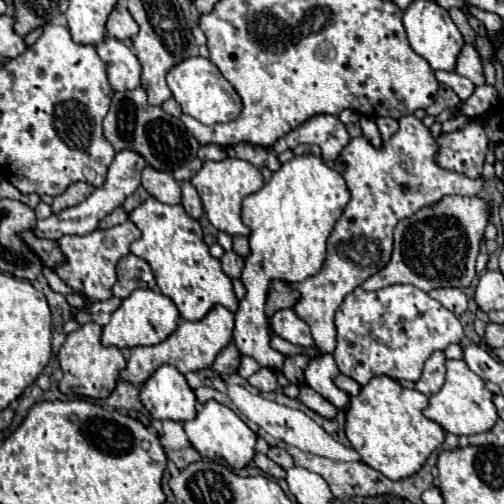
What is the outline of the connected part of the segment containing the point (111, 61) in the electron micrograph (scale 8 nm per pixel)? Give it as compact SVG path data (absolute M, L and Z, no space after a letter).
M106 38L96 46L96 52L104 60L110 86L116 92L134 90L140 86L140 62L126 44L114 38Z

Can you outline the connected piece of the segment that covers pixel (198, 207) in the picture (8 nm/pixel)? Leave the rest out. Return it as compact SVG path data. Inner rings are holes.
M182 182L182 206L186 210L186 214L194 220L198 220L202 216L202 202L200 196L196 192L196 188L190 182Z

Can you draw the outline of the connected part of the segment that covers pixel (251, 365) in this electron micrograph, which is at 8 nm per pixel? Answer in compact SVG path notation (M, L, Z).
M242 356L238 374L240 374L242 378L250 378L254 372L258 372L258 368L260 368L260 364L256 364L256 360L252 360L250 356Z

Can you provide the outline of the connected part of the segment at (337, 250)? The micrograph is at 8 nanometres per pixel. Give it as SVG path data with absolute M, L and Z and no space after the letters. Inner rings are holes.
M410 114L410 116L400 118L398 132L388 142L384 142L382 148L374 148L364 136L360 136L360 138L352 138L348 142L348 146L344 148L344 152L340 152L340 156L336 158L336 162L346 164L342 178L350 192L350 202L346 204L346 208L340 216L340 222L336 222L336 226L328 238L328 254L326 254L322 272L306 278L300 284L290 284L292 288L296 288L300 292L300 300L296 302L294 312L312 328L312 338L314 338L314 346L318 348L318 352L322 352L322 354L334 352L334 348L336 348L336 326L334 326L336 308L342 304L346 294L350 294L366 278L374 276L388 264L390 254L392 254L392 230L402 218L408 218L414 212L418 212L420 208L438 202L446 194L474 196L476 192L482 190L482 186L484 186L482 178L472 180L472 178L466 178L464 174L444 170L434 162L434 156L436 156L436 138L432 138L430 130L418 118L414 118Z

